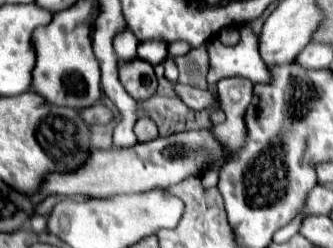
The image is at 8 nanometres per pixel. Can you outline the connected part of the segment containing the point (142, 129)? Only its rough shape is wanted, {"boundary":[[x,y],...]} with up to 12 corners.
{"boundary":[[148,117],[136,121],[134,133],[140,143],[158,137],[158,129]]}

